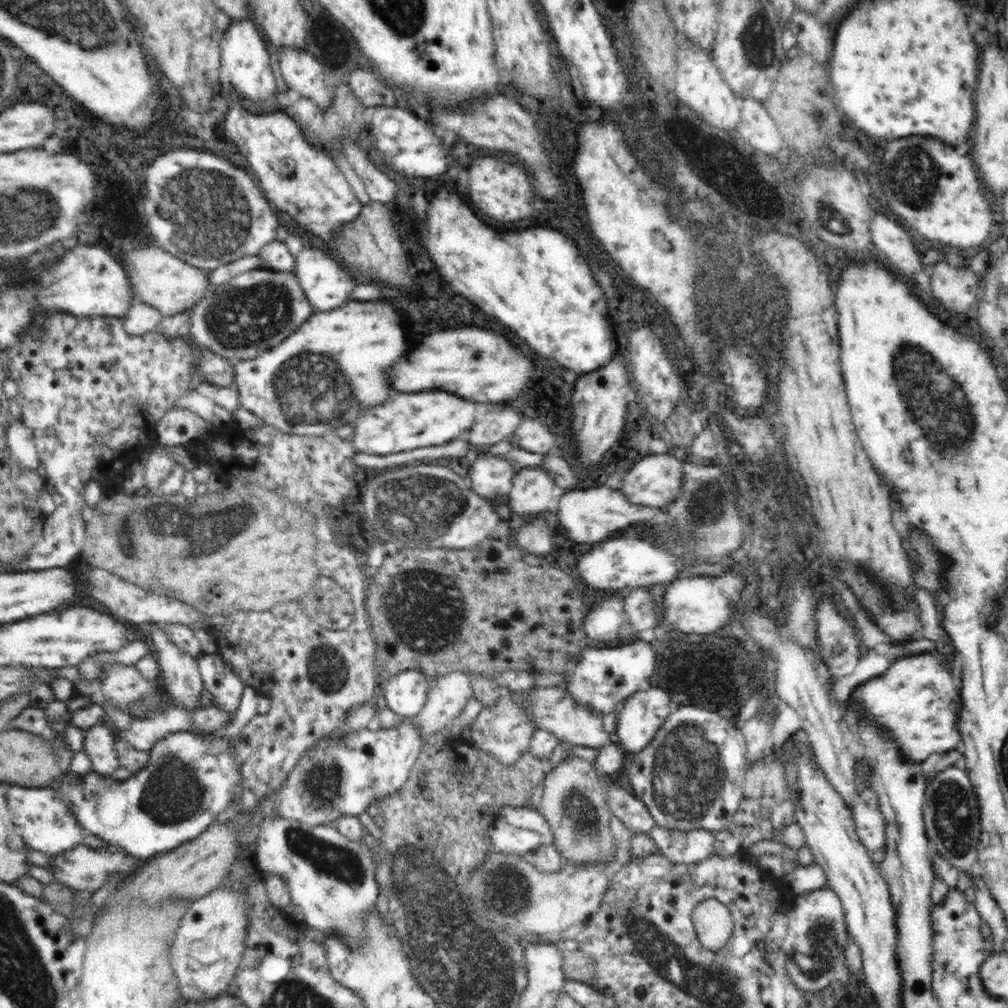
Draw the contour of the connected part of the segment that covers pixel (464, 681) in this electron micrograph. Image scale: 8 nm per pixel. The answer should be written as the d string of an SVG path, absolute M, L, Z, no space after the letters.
M464 670L435 678L422 710L415 716L423 740L437 735L463 711L473 696L470 673Z

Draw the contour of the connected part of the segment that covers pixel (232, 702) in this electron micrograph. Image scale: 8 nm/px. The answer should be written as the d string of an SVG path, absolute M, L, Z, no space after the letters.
M202 654L197 659L202 684L212 697L213 704L224 712L236 712L245 686L231 666L217 654Z

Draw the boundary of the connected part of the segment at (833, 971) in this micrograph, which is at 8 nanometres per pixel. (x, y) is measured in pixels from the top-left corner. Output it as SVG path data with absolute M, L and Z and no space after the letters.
M828 885L797 895L789 912L789 926L786 939L782 940L782 951L788 958L788 975L798 990L818 993L834 980L845 982L849 978L846 963L849 937L841 900Z

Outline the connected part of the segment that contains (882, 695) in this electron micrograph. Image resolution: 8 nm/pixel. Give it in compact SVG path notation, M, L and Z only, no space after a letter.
M935 650L910 655L908 658L897 658L896 662L879 677L861 683L851 693L851 700L859 704L865 718L888 734L888 737L898 745L901 754L910 762L922 763L930 754L950 752L956 749L962 740L957 728L961 698L954 687L952 673L948 667L942 665L944 662L948 662L946 656Z

